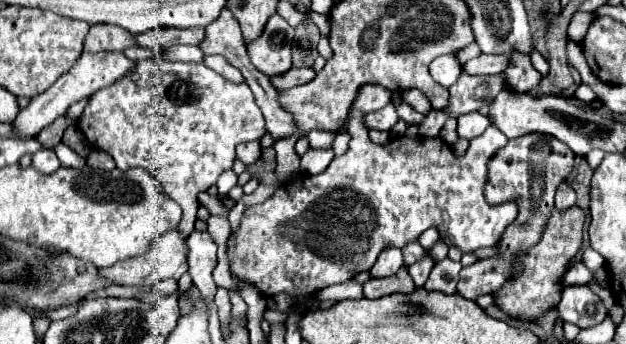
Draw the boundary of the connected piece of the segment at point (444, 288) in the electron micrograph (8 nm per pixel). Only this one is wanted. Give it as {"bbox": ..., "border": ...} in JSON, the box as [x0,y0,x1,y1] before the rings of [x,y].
{"bbox":[425,258,461,294],"border":[[[449,258],[437,262],[433,266],[433,272],[429,274],[425,282],[427,292],[443,292],[443,294],[455,294],[457,292],[457,282],[459,282],[459,270],[461,264],[453,262]]]}

